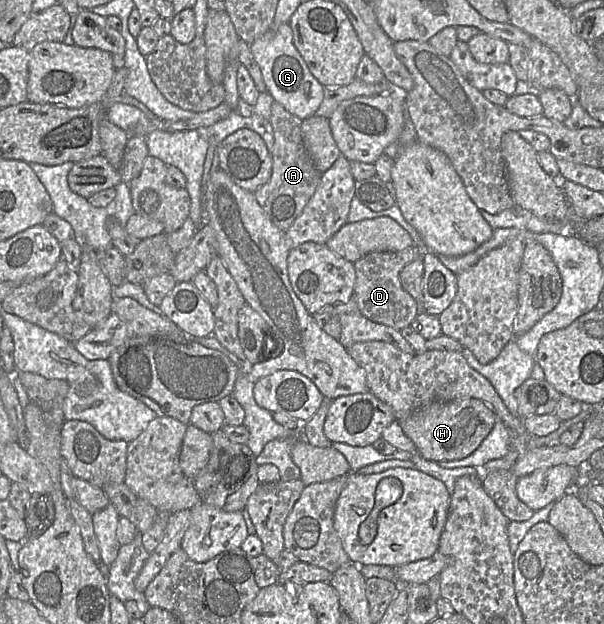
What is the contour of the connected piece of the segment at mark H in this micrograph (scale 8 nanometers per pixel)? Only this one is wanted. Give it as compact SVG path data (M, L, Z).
M476 398L453 401L436 401L413 411L406 419L399 421L403 433L413 442L418 455L429 461L459 460L473 453L492 430L496 422L495 413L488 404Z

